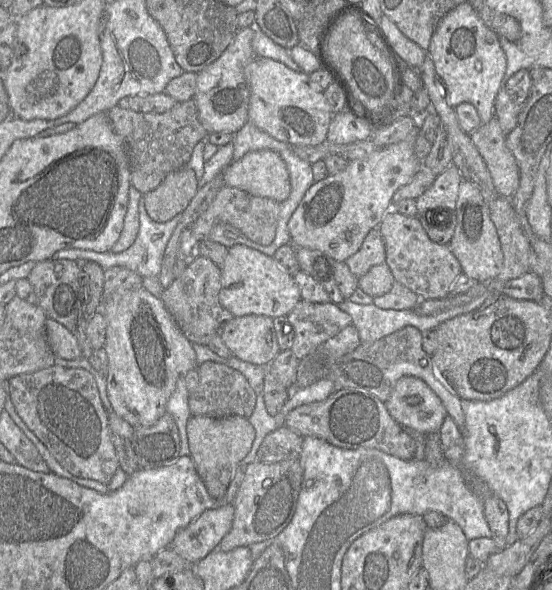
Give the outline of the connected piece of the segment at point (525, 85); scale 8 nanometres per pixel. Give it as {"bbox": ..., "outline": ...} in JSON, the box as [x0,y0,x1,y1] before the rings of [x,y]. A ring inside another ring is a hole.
{"bbox":[494,70,531,135],"outline":[[[530,70],[516,72],[501,85],[494,103],[494,116],[508,135],[517,125],[518,116],[528,99],[531,88]]]}

